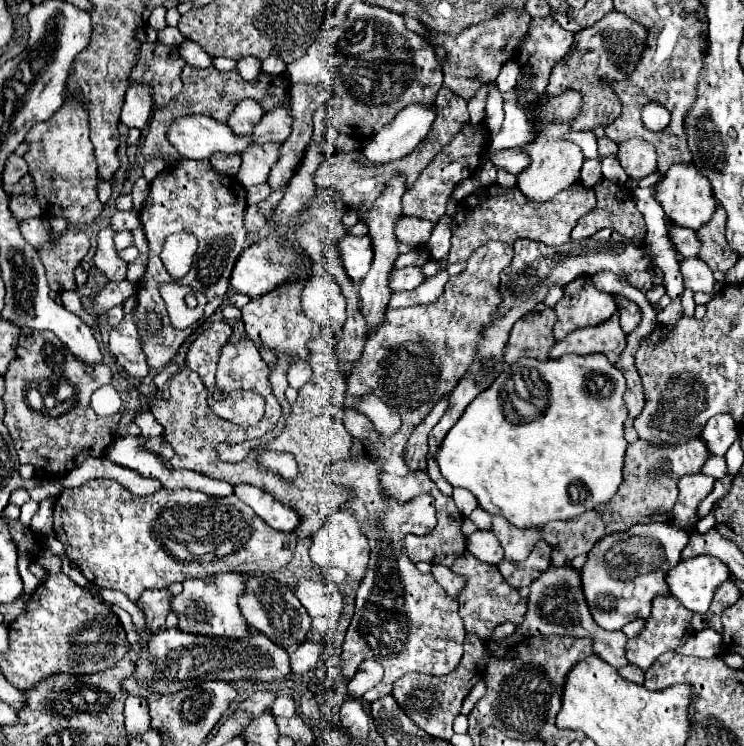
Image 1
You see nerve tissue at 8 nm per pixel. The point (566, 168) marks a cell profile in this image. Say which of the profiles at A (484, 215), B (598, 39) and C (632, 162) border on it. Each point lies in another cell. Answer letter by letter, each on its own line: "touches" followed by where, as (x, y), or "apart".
A: touches (545, 200)
B: touches (581, 106)
C: apart

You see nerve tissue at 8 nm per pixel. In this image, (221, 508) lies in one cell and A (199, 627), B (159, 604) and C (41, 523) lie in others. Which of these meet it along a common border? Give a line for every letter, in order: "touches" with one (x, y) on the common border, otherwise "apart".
A: touches (219, 573)
B: touches (150, 589)
C: touches (52, 514)

